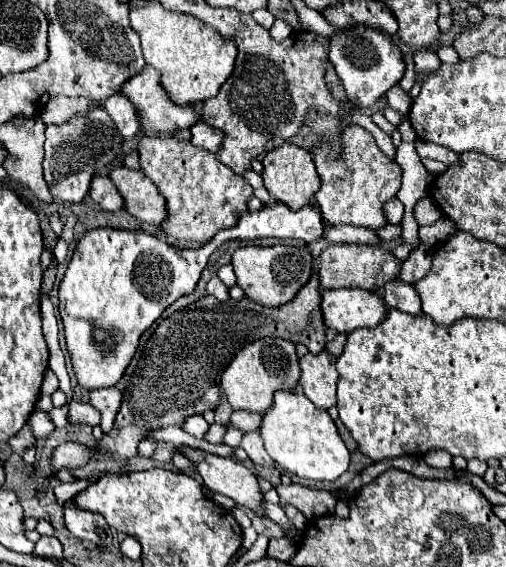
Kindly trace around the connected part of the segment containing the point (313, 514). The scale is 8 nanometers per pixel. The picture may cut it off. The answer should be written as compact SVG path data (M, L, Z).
M278 485L276 487L280 495L280 505L294 505L302 513L308 513L308 519L318 519L324 515L334 513L336 505L336 493L334 491L316 491L304 485Z

